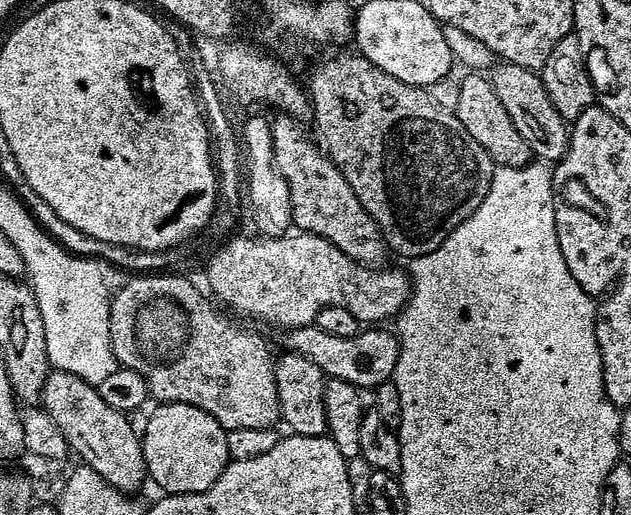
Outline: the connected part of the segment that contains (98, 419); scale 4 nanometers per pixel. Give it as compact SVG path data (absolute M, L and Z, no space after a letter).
M51 371L43 385L41 405L67 440L68 446L80 457L86 468L97 471L101 480L120 491L132 491L145 481L147 468L143 462L140 434L131 426L131 417L109 407L101 399L98 388L85 383L72 373Z

